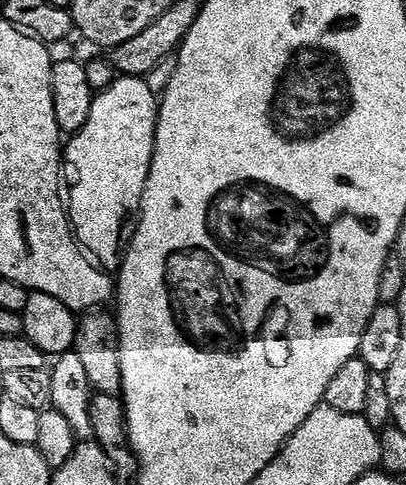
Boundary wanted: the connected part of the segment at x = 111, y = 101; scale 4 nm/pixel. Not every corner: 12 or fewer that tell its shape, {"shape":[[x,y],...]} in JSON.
{"shape":[[119,77],[63,151],[74,236],[109,273],[133,238],[158,96]]}

